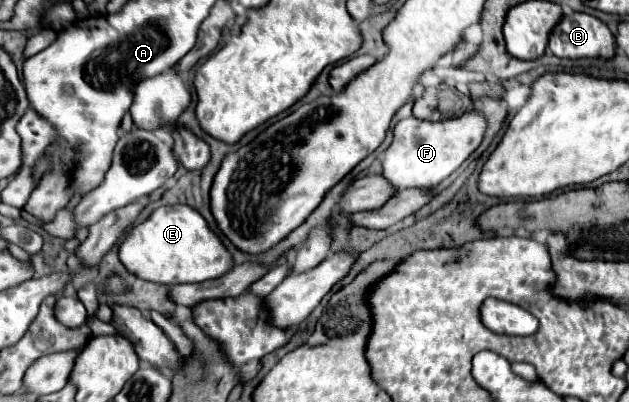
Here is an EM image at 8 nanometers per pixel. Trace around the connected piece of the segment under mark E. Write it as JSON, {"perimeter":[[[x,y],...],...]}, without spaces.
{"perimeter":[[[188,205],[158,207],[144,223],[136,225],[118,249],[124,267],[140,279],[180,285],[200,283],[226,275],[234,267],[234,259],[222,239],[210,229],[208,221]]]}

